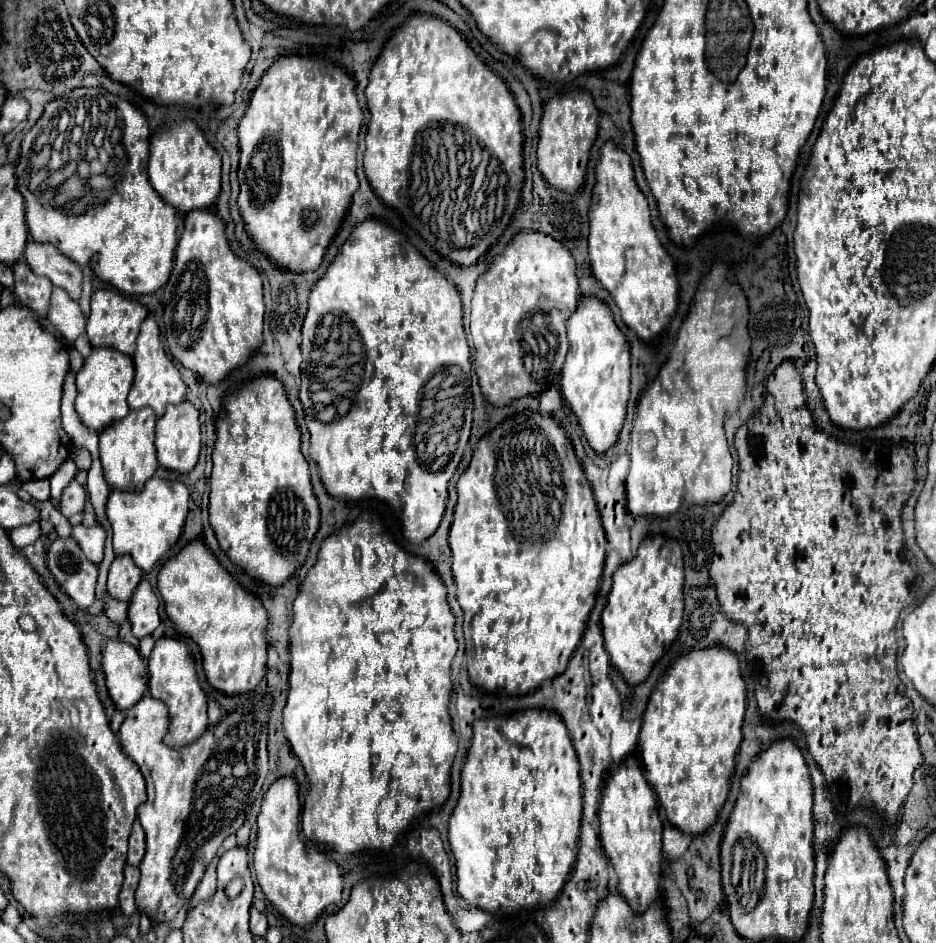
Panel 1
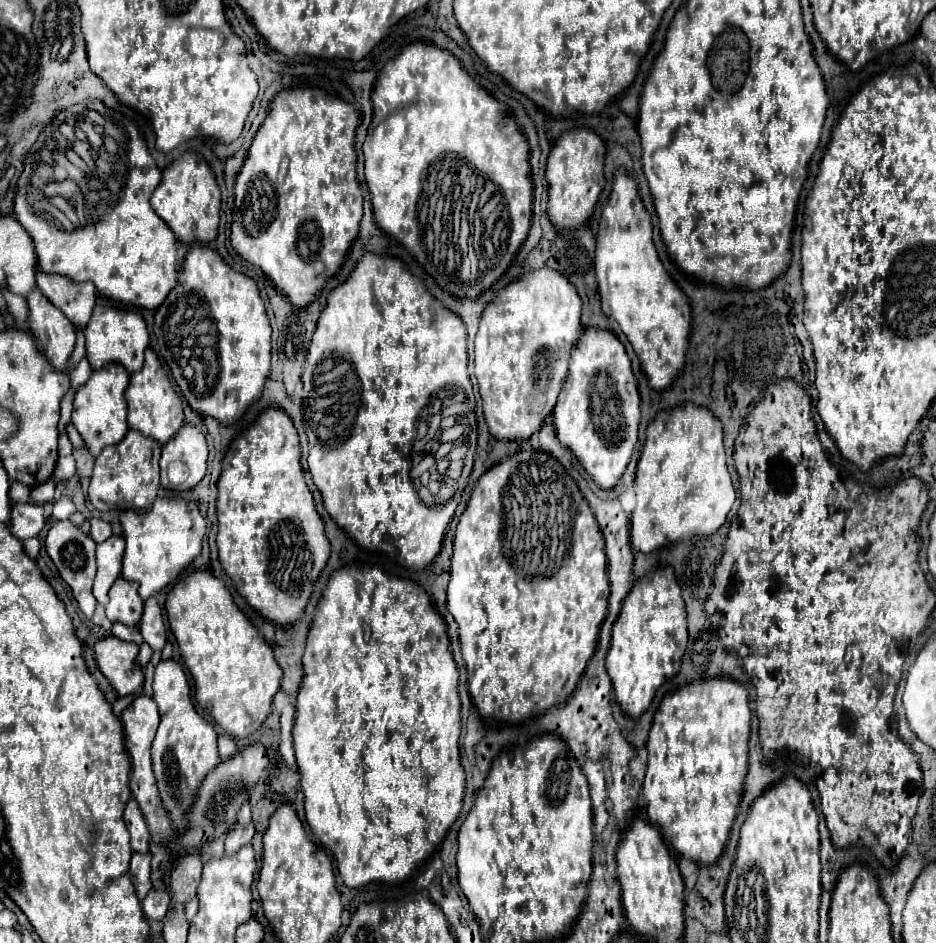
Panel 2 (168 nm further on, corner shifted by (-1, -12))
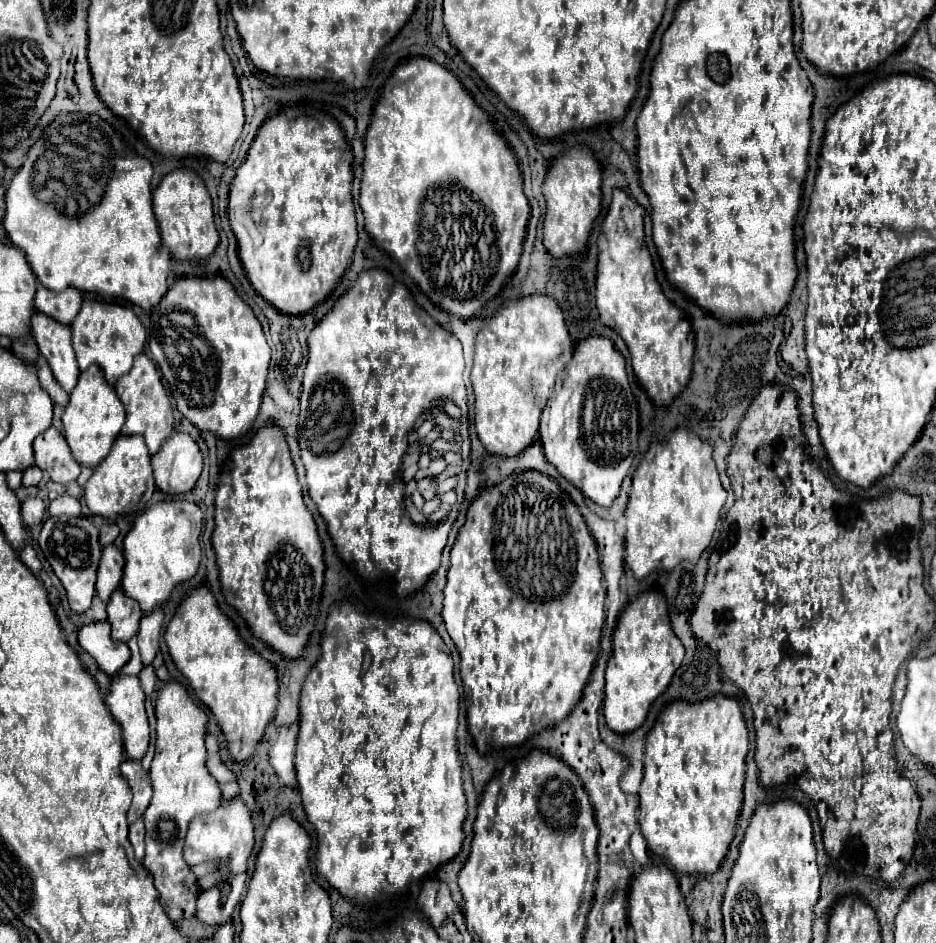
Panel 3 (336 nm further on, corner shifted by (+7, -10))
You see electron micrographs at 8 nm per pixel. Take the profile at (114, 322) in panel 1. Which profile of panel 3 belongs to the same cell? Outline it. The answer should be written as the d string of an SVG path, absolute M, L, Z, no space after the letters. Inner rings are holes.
M86 300L70 328L80 370L86 370L90 364L98 364L104 370L106 382L112 386L120 376L124 376L132 368L134 356L144 350L146 342L146 330L130 308L100 300Z

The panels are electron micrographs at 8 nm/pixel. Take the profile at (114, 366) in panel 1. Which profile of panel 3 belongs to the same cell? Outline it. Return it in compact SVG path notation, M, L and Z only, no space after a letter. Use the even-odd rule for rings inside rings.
M92 366L80 374L76 388L70 394L70 402L64 410L62 422L64 422L64 438L78 464L86 464L94 468L110 452L124 424L124 408L114 388L104 380L104 374L100 368Z

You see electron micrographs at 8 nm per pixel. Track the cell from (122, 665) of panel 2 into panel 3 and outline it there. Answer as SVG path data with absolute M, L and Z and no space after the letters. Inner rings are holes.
M108 622L84 624L78 632L78 642L108 676L116 676L130 660L128 644L112 640L112 626Z

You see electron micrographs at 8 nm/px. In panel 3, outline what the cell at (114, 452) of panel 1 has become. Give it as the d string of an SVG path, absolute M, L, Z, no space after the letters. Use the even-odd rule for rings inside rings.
M118 436L108 456L94 468L92 478L84 484L84 500L92 514L114 520L122 512L128 510L132 502L148 502L156 490L152 468L150 468L150 452L144 444L142 436Z

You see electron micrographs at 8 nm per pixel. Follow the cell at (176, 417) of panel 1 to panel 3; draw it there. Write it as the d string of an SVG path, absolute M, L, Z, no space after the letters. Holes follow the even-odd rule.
M174 432L152 456L152 470L162 492L188 492L202 474L202 452L188 434Z

